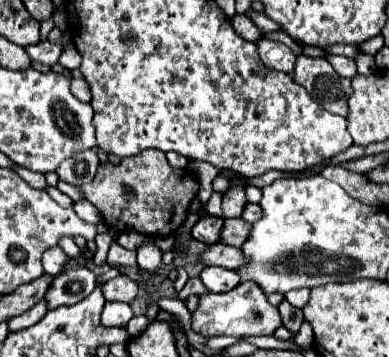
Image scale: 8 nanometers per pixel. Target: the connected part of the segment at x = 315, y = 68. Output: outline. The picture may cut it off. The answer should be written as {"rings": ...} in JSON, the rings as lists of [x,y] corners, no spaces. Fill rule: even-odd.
{"rings":[[[297,56],[293,80],[301,84],[313,100],[317,100],[331,114],[347,116],[347,98],[351,96],[351,80],[341,78],[327,58]]]}

